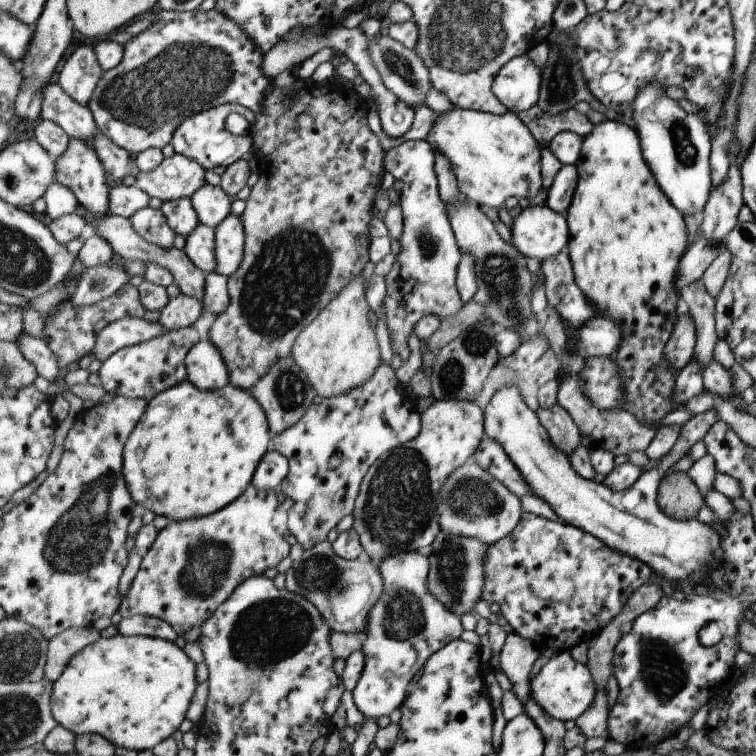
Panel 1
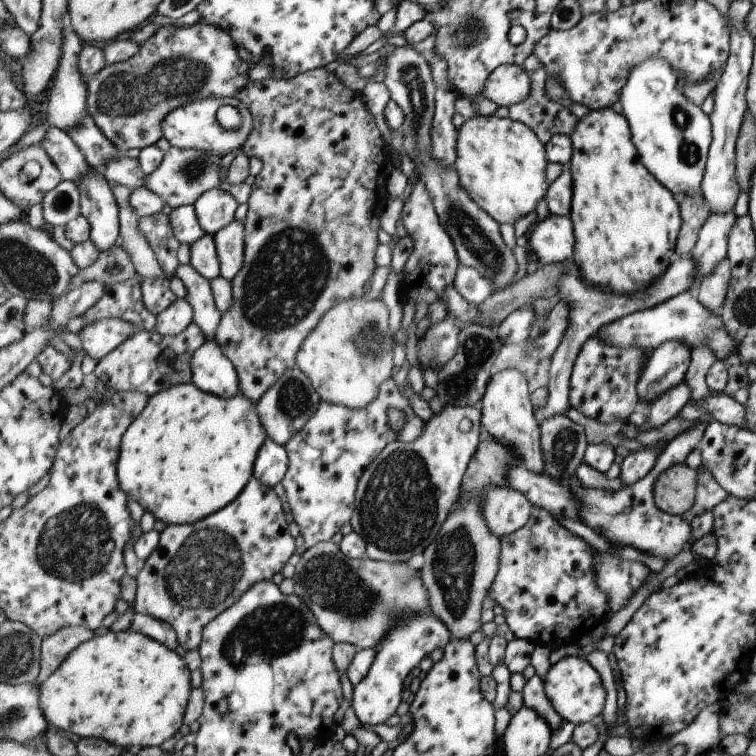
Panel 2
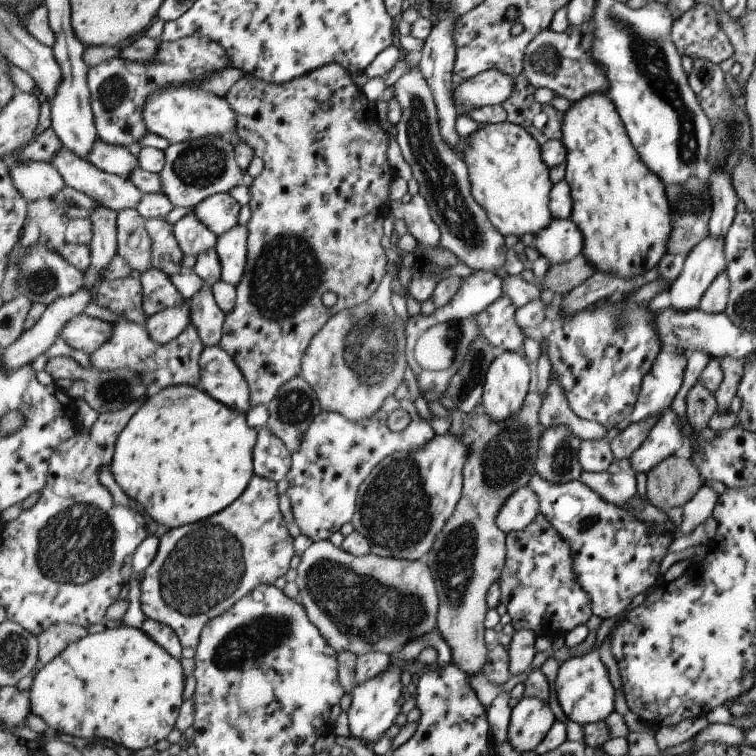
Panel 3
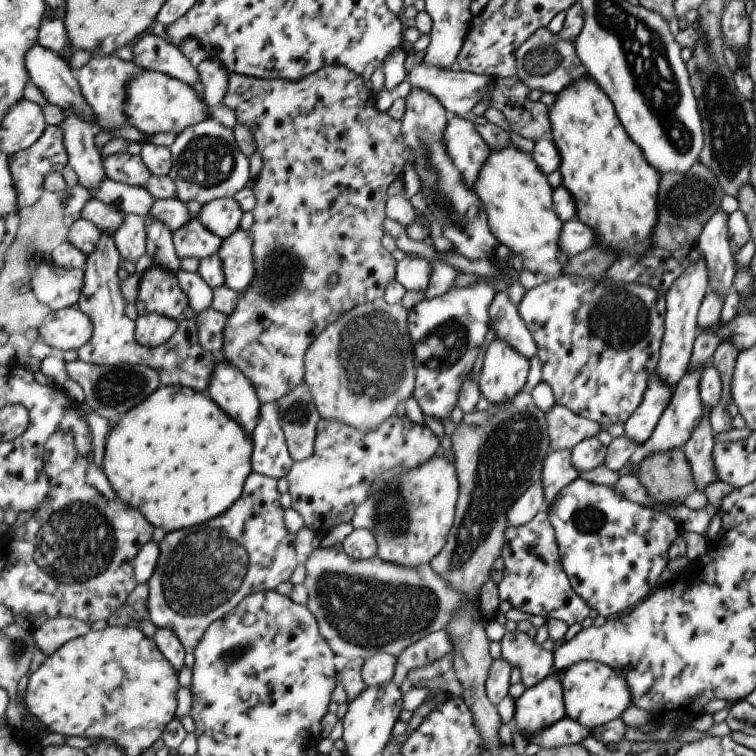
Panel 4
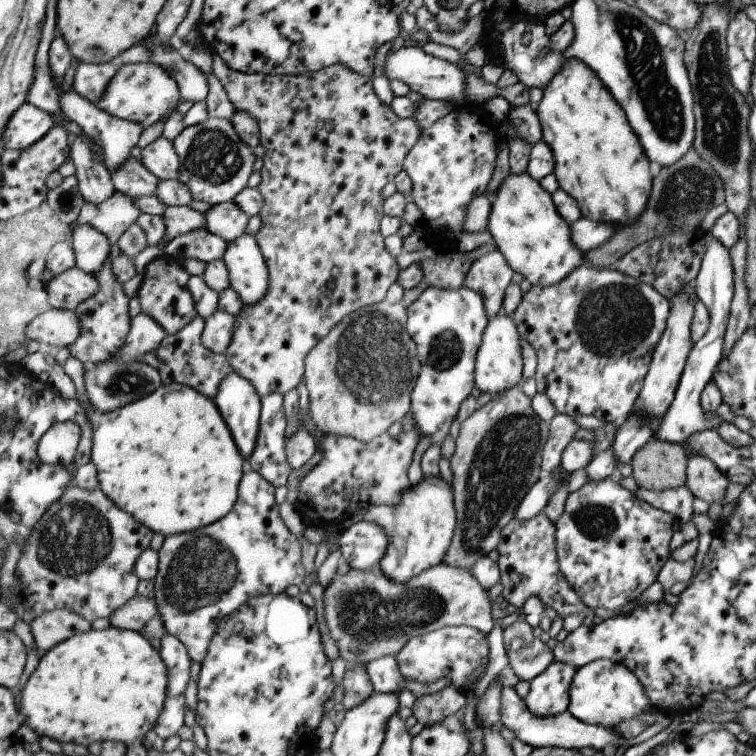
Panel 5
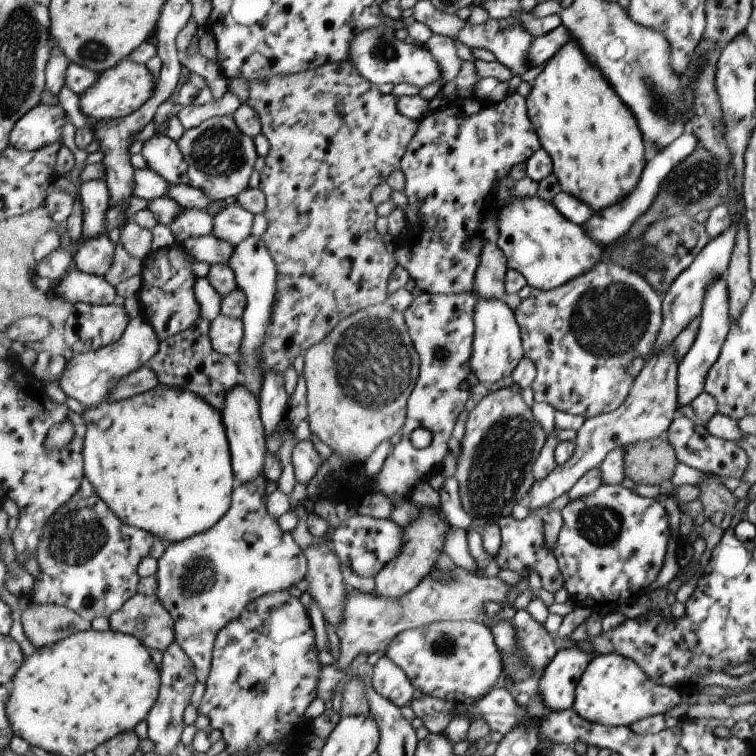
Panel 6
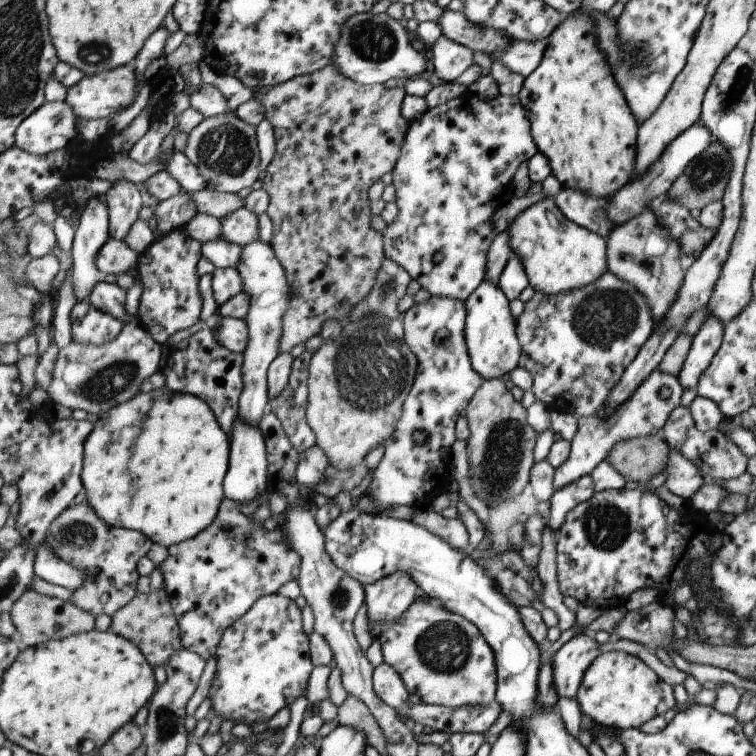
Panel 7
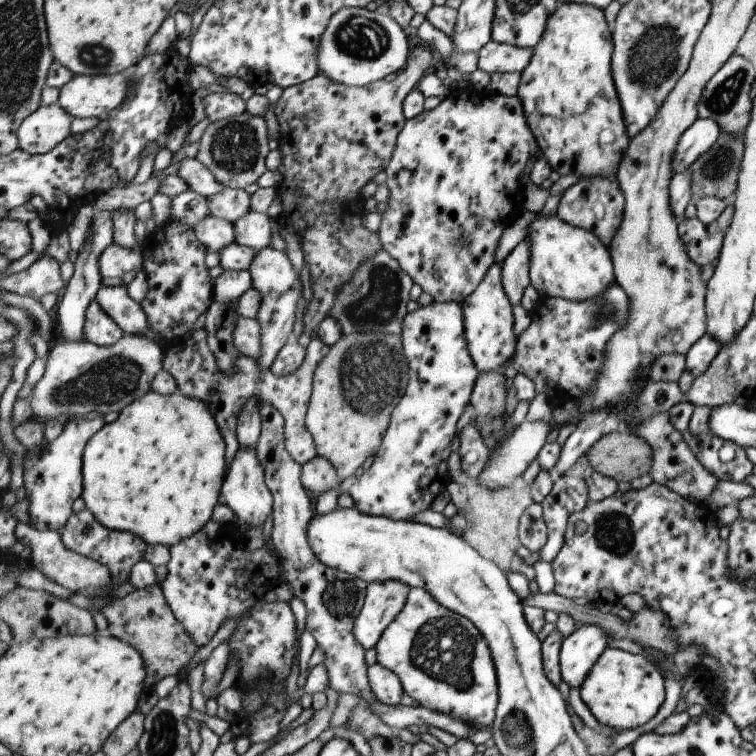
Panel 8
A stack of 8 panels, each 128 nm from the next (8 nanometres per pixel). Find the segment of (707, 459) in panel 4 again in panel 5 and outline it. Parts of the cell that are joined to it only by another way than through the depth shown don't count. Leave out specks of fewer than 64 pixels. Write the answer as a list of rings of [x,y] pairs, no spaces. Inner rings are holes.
[[[689,454],[688,475],[687,487],[695,499],[709,503],[719,502],[723,498],[728,482],[705,456]]]

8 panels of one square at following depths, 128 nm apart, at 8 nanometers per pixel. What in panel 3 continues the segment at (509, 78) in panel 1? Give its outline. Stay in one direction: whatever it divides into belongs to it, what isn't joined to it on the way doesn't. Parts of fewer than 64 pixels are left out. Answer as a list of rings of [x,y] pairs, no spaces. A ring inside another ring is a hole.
[[[489,70],[467,82],[463,81],[453,92],[453,98],[458,109],[471,110],[471,108],[503,104],[511,98],[513,90],[515,90],[513,76],[499,70]]]

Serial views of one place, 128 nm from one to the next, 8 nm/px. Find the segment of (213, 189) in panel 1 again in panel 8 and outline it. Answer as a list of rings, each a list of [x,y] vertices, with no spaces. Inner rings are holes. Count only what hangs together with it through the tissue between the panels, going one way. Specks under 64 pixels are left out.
[[[249,211],[237,222],[233,223],[235,228],[235,243],[239,243],[258,251],[273,242],[273,230],[271,230],[271,219],[267,214]]]

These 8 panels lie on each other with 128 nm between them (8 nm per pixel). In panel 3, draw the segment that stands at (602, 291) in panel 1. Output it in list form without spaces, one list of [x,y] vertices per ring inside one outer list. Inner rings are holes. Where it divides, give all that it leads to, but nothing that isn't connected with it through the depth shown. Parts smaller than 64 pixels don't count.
[[[593,94],[593,96],[587,96],[579,102],[574,102],[570,106],[568,111],[565,111],[565,120],[563,120],[563,140],[567,146],[567,160],[566,160],[566,180],[572,186],[573,194],[573,216],[571,220],[579,227],[579,230],[583,232],[583,238],[585,239],[583,256],[593,264],[595,272],[602,272],[603,274],[617,274],[621,278],[633,278],[633,276],[643,276],[645,272],[649,272],[652,268],[657,268],[657,263],[664,258],[665,254],[665,242],[669,240],[669,234],[671,234],[672,217],[669,216],[669,204],[665,200],[665,188],[664,183],[652,170],[647,168],[645,162],[641,162],[640,152],[637,152],[636,145],[632,143],[629,138],[628,129],[625,126],[623,118],[619,112],[617,112],[616,104],[606,94]]]

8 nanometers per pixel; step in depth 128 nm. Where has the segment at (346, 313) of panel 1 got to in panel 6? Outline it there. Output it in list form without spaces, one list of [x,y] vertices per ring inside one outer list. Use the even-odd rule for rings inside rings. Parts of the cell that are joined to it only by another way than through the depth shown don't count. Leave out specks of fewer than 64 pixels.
[[[389,302],[357,311],[341,321],[319,344],[304,354],[308,386],[308,411],[312,432],[332,452],[345,456],[349,464],[362,464],[383,444],[402,430],[408,419],[408,402],[415,390],[422,360],[410,335],[405,314]]]

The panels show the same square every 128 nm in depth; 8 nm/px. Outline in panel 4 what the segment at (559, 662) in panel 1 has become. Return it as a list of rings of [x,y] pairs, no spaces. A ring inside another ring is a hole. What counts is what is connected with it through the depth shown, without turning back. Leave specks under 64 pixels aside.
[[[583,660],[565,670],[561,675],[567,717],[594,729],[621,718],[633,703],[632,687],[620,672],[608,664],[595,660]]]

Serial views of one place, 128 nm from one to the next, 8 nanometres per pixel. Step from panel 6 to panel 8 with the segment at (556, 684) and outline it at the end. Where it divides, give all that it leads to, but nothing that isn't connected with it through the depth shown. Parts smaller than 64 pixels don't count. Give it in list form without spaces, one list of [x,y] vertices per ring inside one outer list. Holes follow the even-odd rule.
[[[581,625],[568,636],[560,652],[562,680],[571,689],[580,689],[589,672],[609,648],[611,636],[600,625]]]

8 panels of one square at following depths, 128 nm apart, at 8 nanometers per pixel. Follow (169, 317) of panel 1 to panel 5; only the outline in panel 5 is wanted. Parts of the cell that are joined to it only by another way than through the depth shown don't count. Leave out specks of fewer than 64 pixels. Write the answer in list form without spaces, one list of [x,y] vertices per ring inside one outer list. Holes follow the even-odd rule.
[[[142,312],[132,318],[132,330],[125,340],[125,348],[121,348],[115,361],[125,363],[129,360],[139,360],[143,354],[157,350],[165,336],[167,336],[165,328],[153,316],[147,316]]]

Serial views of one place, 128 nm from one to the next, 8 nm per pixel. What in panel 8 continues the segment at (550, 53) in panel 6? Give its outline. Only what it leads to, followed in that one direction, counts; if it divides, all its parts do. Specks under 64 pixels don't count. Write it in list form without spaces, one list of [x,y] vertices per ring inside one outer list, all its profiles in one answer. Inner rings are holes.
[[[491,39],[478,54],[479,69],[492,76],[497,72],[525,72],[535,54],[535,48],[521,48]]]

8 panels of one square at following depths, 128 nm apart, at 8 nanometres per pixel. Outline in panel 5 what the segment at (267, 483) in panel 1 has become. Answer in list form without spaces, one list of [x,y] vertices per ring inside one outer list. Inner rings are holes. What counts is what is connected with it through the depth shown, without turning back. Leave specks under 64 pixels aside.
[[[268,394],[262,400],[260,435],[256,451],[248,459],[248,469],[260,472],[271,484],[285,486],[292,466],[286,450],[283,394]]]

